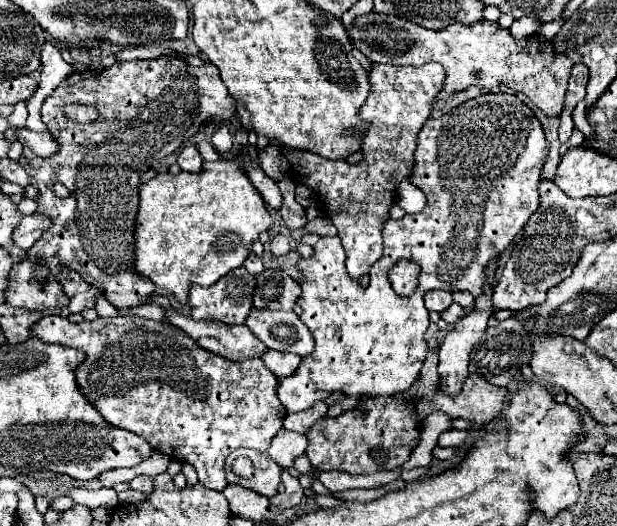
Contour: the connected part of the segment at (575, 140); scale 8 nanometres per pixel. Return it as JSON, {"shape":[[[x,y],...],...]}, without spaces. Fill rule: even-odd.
{"shape":[[[574,128],[572,132],[572,136],[569,138],[569,140],[562,144],[560,147],[560,155],[563,156],[570,148],[578,147],[584,143],[585,136],[581,131]]]}

